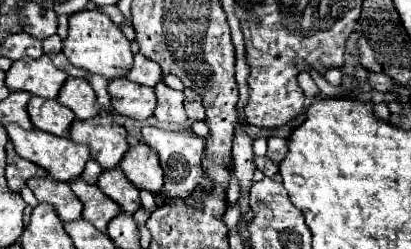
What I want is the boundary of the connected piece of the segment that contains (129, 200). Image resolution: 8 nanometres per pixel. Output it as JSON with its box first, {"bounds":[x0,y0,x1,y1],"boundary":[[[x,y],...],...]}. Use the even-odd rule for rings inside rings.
{"bounds":[96,167,140,215],"boundary":[[[118,167],[112,171],[102,171],[96,185],[100,187],[100,191],[104,195],[114,199],[124,209],[124,213],[134,215],[134,211],[140,209],[138,189],[132,187],[132,183],[128,183],[128,179],[124,179],[124,173]]]}

